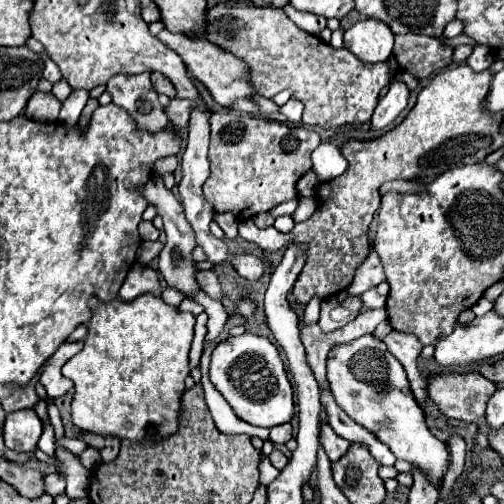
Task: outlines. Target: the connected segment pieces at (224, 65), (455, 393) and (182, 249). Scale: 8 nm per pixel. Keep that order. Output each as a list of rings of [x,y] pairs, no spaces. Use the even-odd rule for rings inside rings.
[[[164,28],[158,34],[158,40],[162,44],[166,44],[168,48],[172,48],[174,52],[178,52],[178,56],[184,60],[190,76],[196,78],[198,82],[202,82],[218,104],[230,106],[236,98],[248,98],[248,96],[256,94],[248,86],[248,80],[246,80],[248,78],[246,64],[242,60],[238,60],[236,56],[224,52],[222,48],[210,44],[208,40],[192,40],[192,36],[180,36],[180,32],[168,32],[168,28]]]
[[[444,372],[430,378],[428,392],[442,414],[466,422],[476,422],[484,428],[486,402],[492,396],[492,382],[478,372],[452,374]]]
[[[152,176],[146,184],[142,184],[138,188],[138,192],[146,198],[148,204],[152,204],[158,214],[162,216],[164,220],[164,232],[166,232],[166,246],[164,250],[160,252],[160,264],[158,264],[158,270],[160,274],[164,276],[164,280],[168,282],[168,286],[176,286],[178,290],[182,290],[186,296],[190,296],[190,292],[198,290],[198,284],[194,280],[194,260],[192,260],[192,248],[196,246],[196,240],[194,240],[194,232],[190,228],[190,224],[186,222],[184,218],[184,212],[182,212],[182,206],[178,202],[178,198],[164,186],[162,178],[160,176]]]

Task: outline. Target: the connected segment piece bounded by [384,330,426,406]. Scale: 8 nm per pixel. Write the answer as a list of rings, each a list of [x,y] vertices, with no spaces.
[[[392,330],[384,338],[384,344],[388,346],[390,354],[394,354],[402,362],[402,366],[404,366],[404,370],[408,374],[408,380],[410,380],[410,388],[412,388],[412,392],[416,396],[416,402],[420,406],[424,406],[424,400],[426,400],[426,390],[424,388],[426,388],[426,384],[424,384],[424,380],[422,380],[422,376],[420,376],[420,372],[416,368],[416,360],[420,356],[422,344],[412,334],[400,334],[396,330]]]

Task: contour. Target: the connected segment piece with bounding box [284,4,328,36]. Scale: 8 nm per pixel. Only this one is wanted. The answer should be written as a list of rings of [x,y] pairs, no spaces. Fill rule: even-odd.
[[[290,4],[284,6],[284,12],[298,28],[306,30],[308,34],[316,34],[316,36],[320,36],[320,32],[326,28],[326,22],[328,22],[328,20],[324,20],[324,16],[316,16],[316,14],[308,14],[308,12],[298,12]]]

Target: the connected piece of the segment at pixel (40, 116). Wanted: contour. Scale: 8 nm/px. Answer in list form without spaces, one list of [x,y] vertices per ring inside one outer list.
[[[34,92],[26,104],[26,116],[40,122],[56,122],[62,104],[52,96],[52,92]]]

